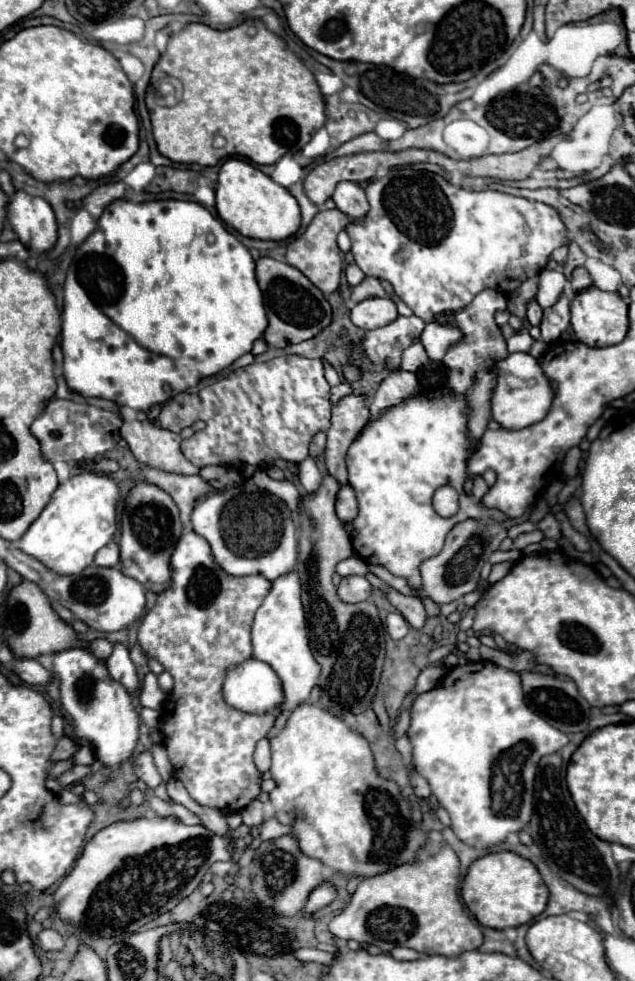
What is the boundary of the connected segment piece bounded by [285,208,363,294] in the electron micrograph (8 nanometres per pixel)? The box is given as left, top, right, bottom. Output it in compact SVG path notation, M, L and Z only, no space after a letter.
M337 208L317 212L311 224L307 226L307 230L301 236L297 236L293 242L287 244L287 252L285 252L287 264L303 270L303 274L307 274L307 278L311 278L311 282L315 282L315 286L323 290L323 294L337 291L340 287L344 264L343 255L337 246L337 234L345 230L349 224L357 224L357 222L363 222L363 218L351 218Z

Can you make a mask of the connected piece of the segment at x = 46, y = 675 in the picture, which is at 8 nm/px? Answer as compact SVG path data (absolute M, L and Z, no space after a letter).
M17 660L17 666L15 666L15 674L25 682L25 684L31 684L31 686L47 686L51 680L53 680L53 674L43 668L37 660Z

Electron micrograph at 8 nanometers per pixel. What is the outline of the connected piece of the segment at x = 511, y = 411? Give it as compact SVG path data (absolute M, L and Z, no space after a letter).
M509 354L503 362L499 362L499 386L495 388L493 398L493 418L509 430L521 430L531 424L541 422L553 404L553 388L547 376L543 374L539 362L531 354Z

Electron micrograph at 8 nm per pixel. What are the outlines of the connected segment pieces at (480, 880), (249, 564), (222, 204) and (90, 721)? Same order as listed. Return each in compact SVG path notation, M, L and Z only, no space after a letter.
M495 852L475 860L463 880L461 896L477 922L493 930L515 928L531 922L545 910L549 898L547 886L543 886L537 868L513 852Z
M251 480L201 500L191 514L191 522L193 530L211 544L215 562L231 576L261 574L273 582L295 570L297 528L293 512L281 498L257 488Z
M229 158L221 164L215 196L217 214L221 216L221 220L243 236L259 240L285 240L293 236L301 226L299 204L289 194L289 190L285 190L259 168L251 166L241 158Z
M69 648L53 656L53 670L61 686L63 708L73 718L75 736L87 738L95 746L97 760L103 766L119 766L127 760L139 738L139 714L125 686L109 676L103 660L97 660L89 650Z

